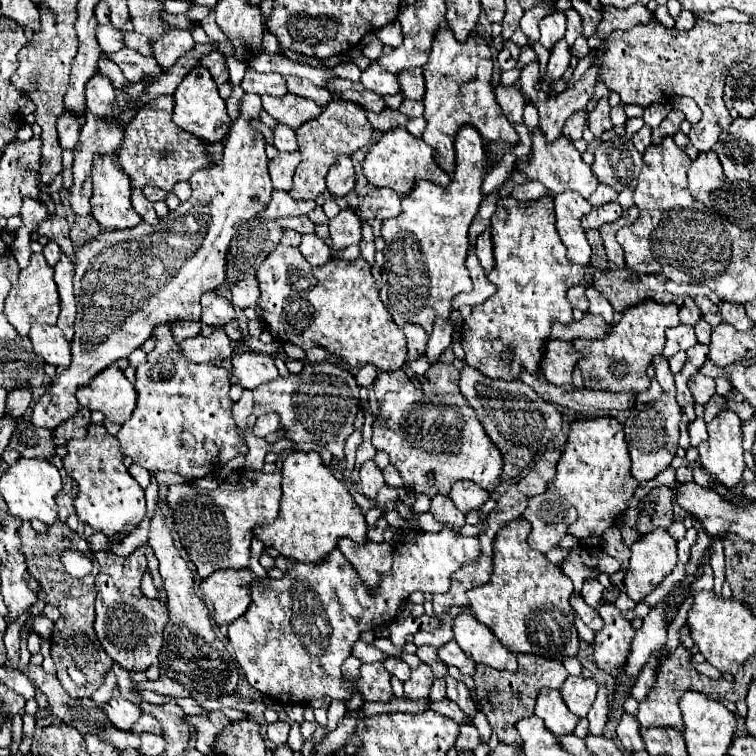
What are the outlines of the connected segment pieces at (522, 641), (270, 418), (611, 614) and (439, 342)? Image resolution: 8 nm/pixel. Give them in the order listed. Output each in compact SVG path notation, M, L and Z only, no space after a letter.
M516 519L496 533L494 539L494 569L490 581L468 591L470 607L480 623L490 627L494 635L506 645L512 653L534 653L552 659L564 659L568 655L576 655L578 651L578 633L574 627L570 595L572 581L564 575L562 567L550 563L544 553L538 553L528 547L526 537L530 535L530 523L526 519Z
M268 413L268 415L258 417L256 427L252 429L252 433L254 433L256 437L266 437L266 435L270 435L272 431L276 431L278 427L280 427L280 415Z
M604 603L598 607L598 615L604 621L604 629L596 633L592 647L594 647L594 663L606 671L608 675L616 675L618 667L624 665L630 643L634 639L632 625L622 617L622 613L612 605Z
M436 319L434 321L434 331L430 333L430 339L426 343L426 357L430 359L430 363L436 363L438 355L450 347L452 343L452 323L448 319Z

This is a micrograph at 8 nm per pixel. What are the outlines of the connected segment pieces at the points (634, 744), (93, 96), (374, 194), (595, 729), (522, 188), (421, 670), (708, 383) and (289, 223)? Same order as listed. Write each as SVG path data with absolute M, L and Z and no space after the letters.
M622 713L620 723L616 727L616 735L618 735L618 739L620 739L620 743L624 745L626 751L644 749L644 741L640 737L640 723L638 723L638 719L634 715Z
M102 73L92 75L92 79L88 81L86 87L86 107L88 111L92 111L98 117L108 117L108 115L116 115L116 105L114 105L114 97L116 97L116 89L112 87L110 79L104 77Z
M370 187L360 205L362 221L386 221L400 215L400 195L392 189Z
M600 687L596 701L594 701L594 705L586 717L590 721L590 727L588 727L590 735L602 735L602 729L608 721L608 691L604 687Z
M526 181L526 183L520 183L512 189L512 197L518 201L534 201L544 195L548 195L548 189L536 181Z
M422 663L416 669L412 669L410 679L404 683L406 697L414 699L414 701L428 699L430 689L432 689L432 681L434 681L434 673L432 673L432 669L426 663Z
M696 373L690 381L688 381L688 387L692 391L692 397L696 403L704 405L714 393L716 393L716 385L714 385L714 379L710 377L704 377L700 373Z
M307 216L281 218L277 222L282 228L296 230L301 235L312 234L314 231L313 222Z

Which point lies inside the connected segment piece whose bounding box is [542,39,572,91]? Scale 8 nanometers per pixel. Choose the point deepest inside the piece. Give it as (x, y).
(560, 56)

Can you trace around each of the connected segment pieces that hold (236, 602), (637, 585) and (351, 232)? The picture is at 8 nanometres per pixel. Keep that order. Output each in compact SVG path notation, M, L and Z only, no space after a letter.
M220 569L200 581L200 591L214 605L214 621L230 625L250 605L248 585L258 577L250 569Z
M656 527L654 531L640 535L630 551L632 557L626 571L624 587L628 597L640 603L674 569L678 561L676 541L664 527Z
M342 209L336 217L330 219L330 237L332 237L332 247L342 249L352 243L358 243L362 239L360 233L360 217L356 215L354 209Z

